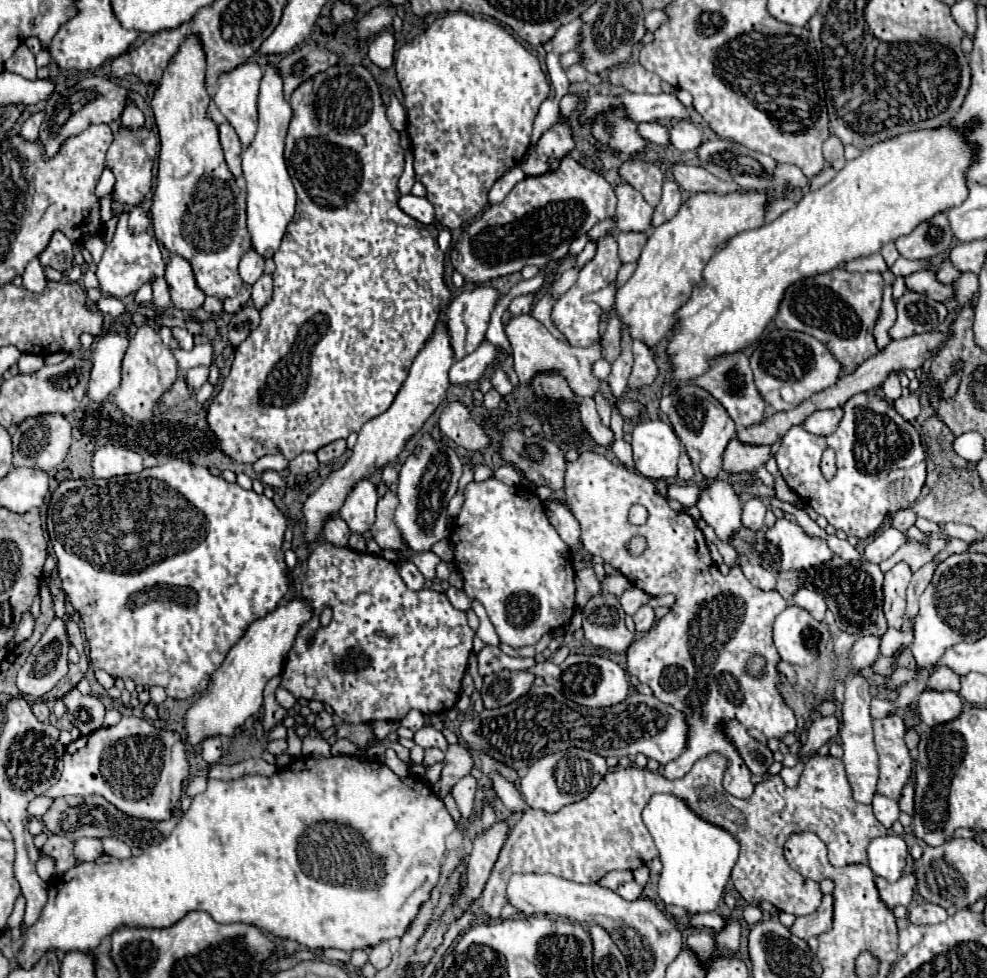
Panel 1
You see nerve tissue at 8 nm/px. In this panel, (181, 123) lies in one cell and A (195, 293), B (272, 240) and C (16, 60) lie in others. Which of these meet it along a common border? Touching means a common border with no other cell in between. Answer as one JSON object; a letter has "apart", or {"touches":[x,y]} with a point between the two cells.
{"A":{"touches":[192,271]},"B":{"touches":[246,216]},"C":"apart"}

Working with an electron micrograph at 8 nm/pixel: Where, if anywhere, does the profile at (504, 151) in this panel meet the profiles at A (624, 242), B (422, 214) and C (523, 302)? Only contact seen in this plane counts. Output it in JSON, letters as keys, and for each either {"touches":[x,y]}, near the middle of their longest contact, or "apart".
{"A":"apart","B":{"touches":[433,207]},"C":"apart"}

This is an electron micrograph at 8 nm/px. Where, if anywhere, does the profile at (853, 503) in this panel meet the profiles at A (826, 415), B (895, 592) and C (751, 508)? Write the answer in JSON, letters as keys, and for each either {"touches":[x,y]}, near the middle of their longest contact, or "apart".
{"A":{"touches":[824,434]},"B":"apart","C":"apart"}

